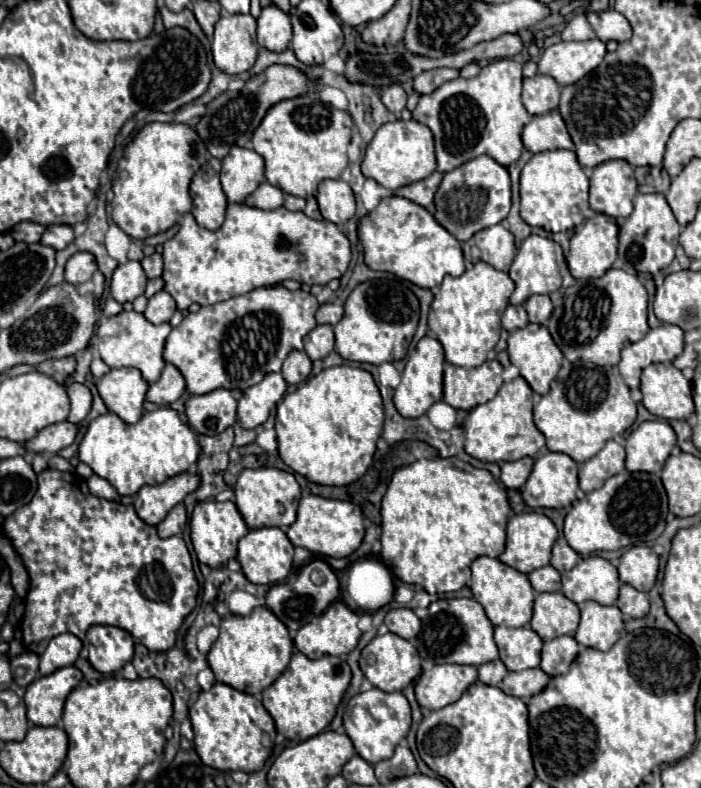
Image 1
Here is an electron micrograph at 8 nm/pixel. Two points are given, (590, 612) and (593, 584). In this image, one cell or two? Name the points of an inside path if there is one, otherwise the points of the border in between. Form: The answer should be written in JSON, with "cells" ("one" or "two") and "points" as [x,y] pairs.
{"cells":"two","points":[[579,605],[587,601],[596,601],[601,605],[615,606]]}

